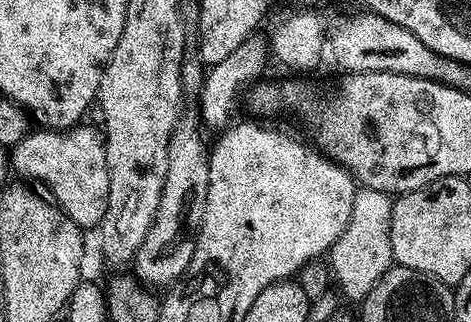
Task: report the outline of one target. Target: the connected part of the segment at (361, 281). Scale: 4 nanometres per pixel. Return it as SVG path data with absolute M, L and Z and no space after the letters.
M361 187L355 193L355 201L351 205L351 221L347 229L328 252L327 263L331 268L332 278L341 282L340 294L348 302L350 299L353 305L360 304L367 297L367 293L375 289L379 277L383 277L383 273L387 273L387 269L394 266L389 232L392 212L393 199L384 191Z

